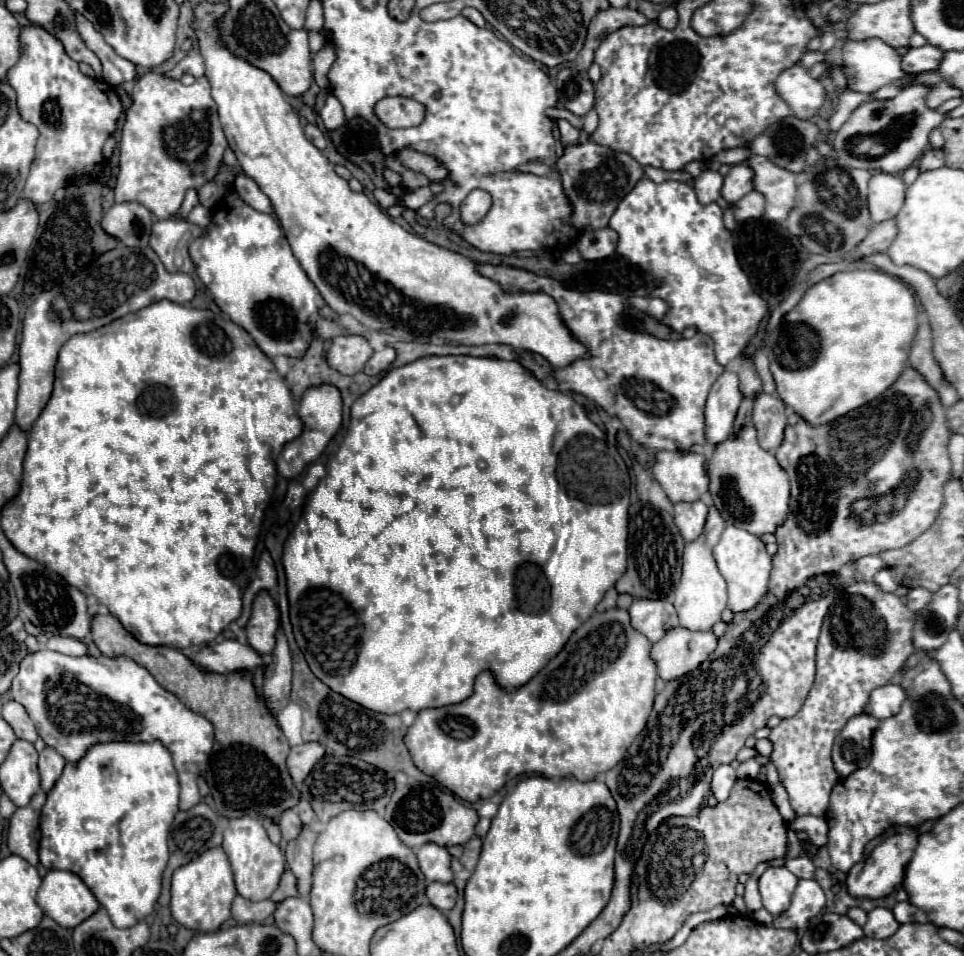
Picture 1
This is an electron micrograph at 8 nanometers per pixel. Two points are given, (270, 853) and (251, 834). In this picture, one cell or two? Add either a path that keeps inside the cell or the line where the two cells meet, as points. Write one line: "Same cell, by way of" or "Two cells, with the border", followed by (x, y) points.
Same cell, by way of (256, 848)

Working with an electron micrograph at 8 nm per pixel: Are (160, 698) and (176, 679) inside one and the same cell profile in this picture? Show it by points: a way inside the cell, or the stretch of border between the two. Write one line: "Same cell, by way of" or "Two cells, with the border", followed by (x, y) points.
Two cells, with the border (125, 656), (133, 659), (141, 667), (145, 667), (161, 687), (173, 693), (193, 713), (202, 715), (211, 723)

